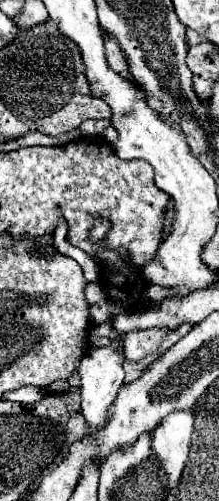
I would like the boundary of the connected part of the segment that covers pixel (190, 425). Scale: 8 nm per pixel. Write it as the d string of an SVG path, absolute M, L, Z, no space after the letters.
M176 411L168 415L152 433L152 455L160 463L168 483L180 481L182 469L190 453L190 437L194 429L194 415Z

